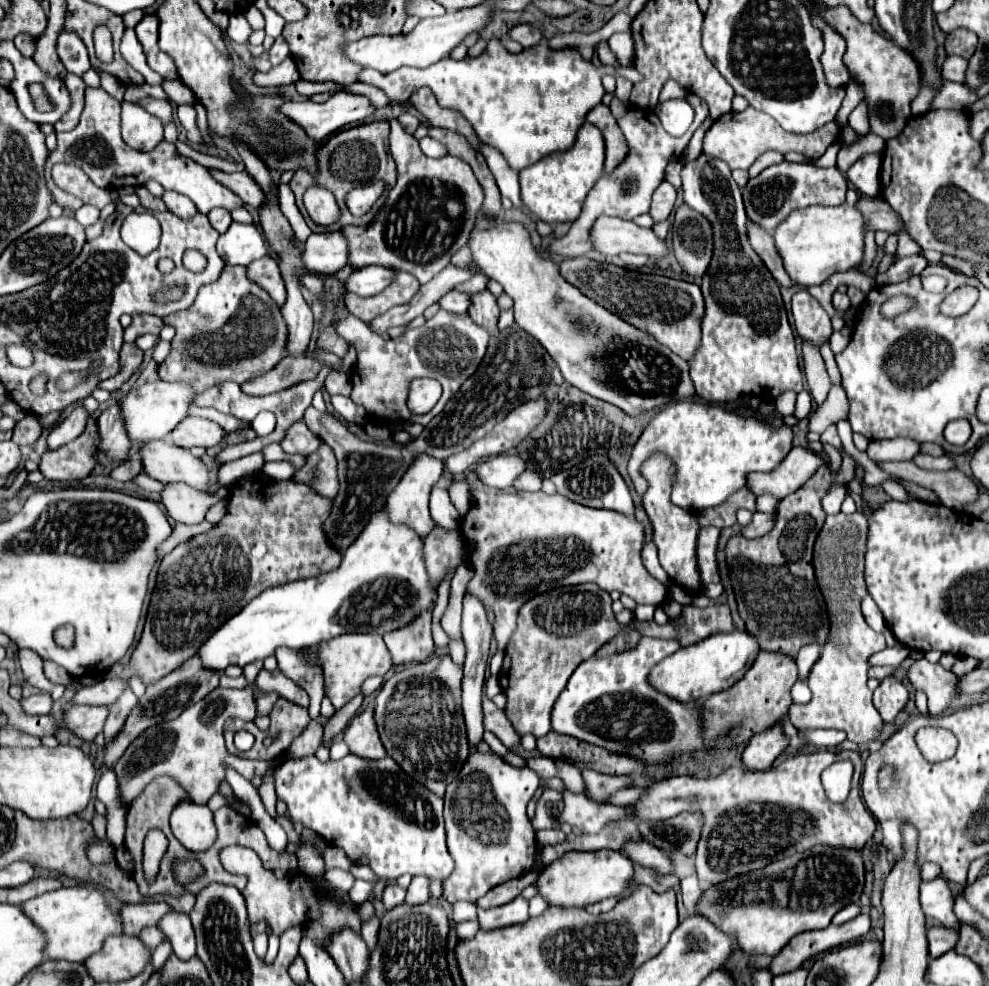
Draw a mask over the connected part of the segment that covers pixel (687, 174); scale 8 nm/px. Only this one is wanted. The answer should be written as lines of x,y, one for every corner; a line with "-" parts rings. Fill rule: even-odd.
700,155
688,161
682,169
682,191
684,201
706,215
714,227
714,257
702,279
702,293
706,301
706,317
702,321
702,345
696,357
690,361
690,377
694,381
696,393
708,403
730,403
742,393
748,395
770,395
778,397
784,391
800,393
802,373
798,367
798,353
794,345
794,333
786,317
786,309
780,297
778,283
772,279
770,271
750,247
746,239
746,211
742,203
742,193
730,175
730,167
716,157

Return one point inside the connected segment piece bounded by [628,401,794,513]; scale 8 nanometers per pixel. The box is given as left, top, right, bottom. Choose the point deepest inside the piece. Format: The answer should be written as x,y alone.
714,449

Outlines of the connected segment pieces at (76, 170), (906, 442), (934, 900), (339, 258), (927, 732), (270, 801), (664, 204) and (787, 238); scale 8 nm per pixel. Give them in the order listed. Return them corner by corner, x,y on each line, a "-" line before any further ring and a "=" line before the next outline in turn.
58,163
52,167
52,179
60,189
78,197
84,205
104,209
110,203
110,191
94,187
94,183
84,175
80,167
74,167
70,163
=
884,439
884,441
870,441
868,457
876,463
882,461
912,461
918,453
918,443
912,439
=
942,877
922,881
920,885
920,905
927,919
935,919
944,927
958,929
958,919
952,911
954,897
950,897
948,881
=
340,231
312,233
302,251
302,263
316,275
332,275
348,263
346,239
=
939,727
921,728
915,735
915,741
928,761
944,761
953,757
958,746
954,734
=
272,767
264,777
264,783
262,783
262,787
258,789
258,793
260,793
260,799
262,799
262,803
264,803
264,809
268,811
268,815
270,817
276,817
276,791
274,791
274,785
272,785
272,773
274,773
274,769
276,767
=
664,181
658,191
654,191
652,197
652,207
650,207
650,217
654,219
654,223
660,223
664,219
668,219
668,215
674,209
674,201
676,201
676,189
672,183
=
854,187
848,189
846,203
838,207
812,205
792,211
776,229
774,245
782,257
784,269
798,287
822,285
830,275
852,269
864,257
864,219
854,207
860,199

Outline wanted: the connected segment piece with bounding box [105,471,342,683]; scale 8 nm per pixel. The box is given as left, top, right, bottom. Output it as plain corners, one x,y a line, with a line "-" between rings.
262,471
240,477
230,489
226,515
210,531
180,543
160,561
146,625
136,649
132,651
130,663
114,664
105,674
105,678
130,679
132,675
140,675
144,683
154,683
162,679
162,675
174,671
186,659
196,655
206,637
216,631
226,619
242,611
254,597
258,597
258,593
286,581
316,577
336,569
342,561
342,553
328,543
322,529
322,523
328,519
332,505
332,499
294,479
274,481

